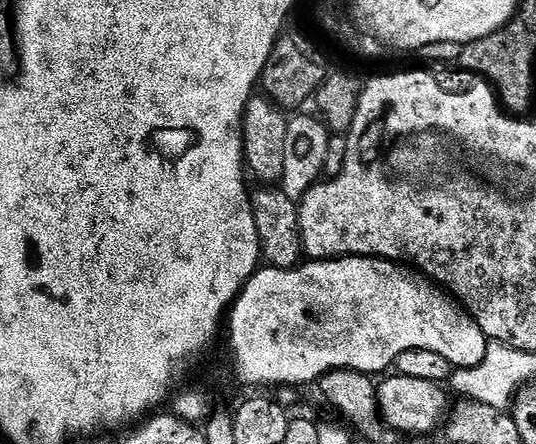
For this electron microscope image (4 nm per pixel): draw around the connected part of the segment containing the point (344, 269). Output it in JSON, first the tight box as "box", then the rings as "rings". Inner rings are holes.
{"box":[229,255,489,389],"rings":[[[345,255],[322,261],[303,261],[293,268],[260,266],[251,276],[250,281],[244,285],[242,293],[230,308],[229,315],[235,318],[235,347],[243,347],[243,351],[255,351],[255,355],[251,355],[251,359],[255,359],[255,363],[259,363],[259,359],[263,359],[263,363],[267,363],[267,371],[279,371],[279,379],[287,379],[283,385],[287,389],[299,389],[302,383],[314,384],[323,375],[342,367],[368,373],[383,370],[386,372],[394,364],[395,359],[401,357],[401,353],[413,349],[429,349],[429,353],[441,353],[441,357],[445,357],[445,361],[449,361],[452,368],[455,369],[475,367],[484,360],[489,344],[486,333],[475,324],[474,319],[450,294],[444,292],[442,287],[432,283],[426,275],[410,266],[393,259],[377,259],[374,255]]]}

